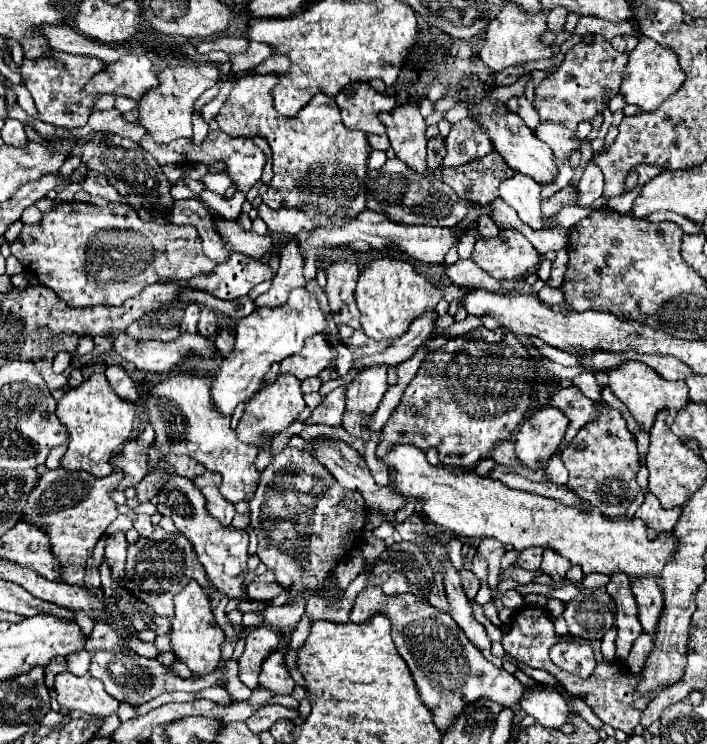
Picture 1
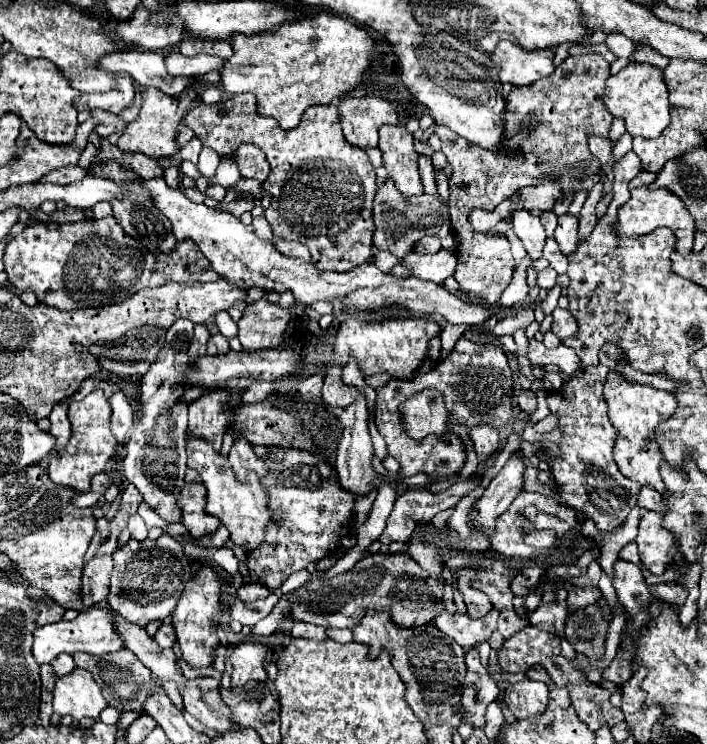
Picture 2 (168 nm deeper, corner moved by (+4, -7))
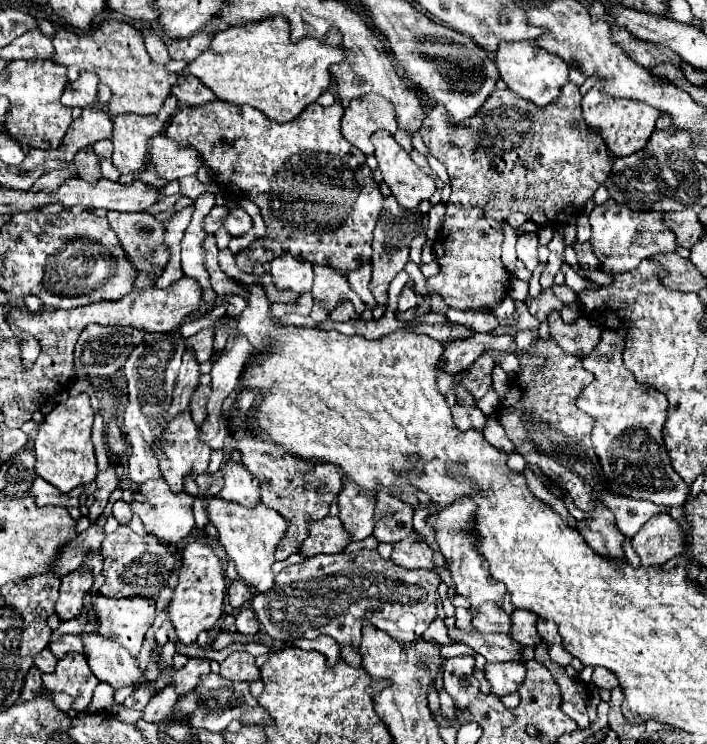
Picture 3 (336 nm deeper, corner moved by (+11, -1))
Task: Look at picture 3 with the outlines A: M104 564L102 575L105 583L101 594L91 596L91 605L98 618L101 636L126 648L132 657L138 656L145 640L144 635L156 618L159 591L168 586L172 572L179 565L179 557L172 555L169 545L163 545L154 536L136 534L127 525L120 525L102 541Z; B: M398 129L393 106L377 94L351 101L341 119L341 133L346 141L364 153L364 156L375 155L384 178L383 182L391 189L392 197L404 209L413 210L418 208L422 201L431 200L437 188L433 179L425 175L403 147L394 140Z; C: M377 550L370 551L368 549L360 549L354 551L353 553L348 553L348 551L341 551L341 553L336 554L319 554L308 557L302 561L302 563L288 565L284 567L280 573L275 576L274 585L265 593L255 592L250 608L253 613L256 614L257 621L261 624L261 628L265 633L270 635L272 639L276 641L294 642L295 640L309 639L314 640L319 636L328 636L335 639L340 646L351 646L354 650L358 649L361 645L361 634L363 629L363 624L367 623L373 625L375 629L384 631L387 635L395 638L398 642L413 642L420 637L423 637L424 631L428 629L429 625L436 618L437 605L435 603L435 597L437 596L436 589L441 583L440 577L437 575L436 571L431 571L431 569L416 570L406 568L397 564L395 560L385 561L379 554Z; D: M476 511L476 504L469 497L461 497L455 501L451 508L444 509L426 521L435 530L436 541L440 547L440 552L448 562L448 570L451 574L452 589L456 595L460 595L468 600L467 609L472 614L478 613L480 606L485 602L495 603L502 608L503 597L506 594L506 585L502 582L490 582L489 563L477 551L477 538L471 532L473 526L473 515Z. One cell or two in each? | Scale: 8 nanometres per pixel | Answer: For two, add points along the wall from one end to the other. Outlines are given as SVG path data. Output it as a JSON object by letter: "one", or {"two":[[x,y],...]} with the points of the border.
{"A":{"two":[[100,594],[111,597],[124,597],[133,594],[155,597]]},"B":{"two":[[393,136],[382,129],[376,131],[370,137],[374,147],[373,154]]},"C":"one","D":"one"}

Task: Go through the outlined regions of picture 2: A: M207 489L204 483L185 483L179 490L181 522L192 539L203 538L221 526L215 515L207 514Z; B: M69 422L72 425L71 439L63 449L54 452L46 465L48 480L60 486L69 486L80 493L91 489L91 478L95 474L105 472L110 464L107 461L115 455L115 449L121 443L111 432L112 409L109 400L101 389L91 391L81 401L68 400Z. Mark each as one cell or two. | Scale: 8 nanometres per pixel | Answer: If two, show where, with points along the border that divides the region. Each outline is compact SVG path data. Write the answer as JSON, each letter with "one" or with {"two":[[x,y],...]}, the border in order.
{"A":"one","B":"one"}

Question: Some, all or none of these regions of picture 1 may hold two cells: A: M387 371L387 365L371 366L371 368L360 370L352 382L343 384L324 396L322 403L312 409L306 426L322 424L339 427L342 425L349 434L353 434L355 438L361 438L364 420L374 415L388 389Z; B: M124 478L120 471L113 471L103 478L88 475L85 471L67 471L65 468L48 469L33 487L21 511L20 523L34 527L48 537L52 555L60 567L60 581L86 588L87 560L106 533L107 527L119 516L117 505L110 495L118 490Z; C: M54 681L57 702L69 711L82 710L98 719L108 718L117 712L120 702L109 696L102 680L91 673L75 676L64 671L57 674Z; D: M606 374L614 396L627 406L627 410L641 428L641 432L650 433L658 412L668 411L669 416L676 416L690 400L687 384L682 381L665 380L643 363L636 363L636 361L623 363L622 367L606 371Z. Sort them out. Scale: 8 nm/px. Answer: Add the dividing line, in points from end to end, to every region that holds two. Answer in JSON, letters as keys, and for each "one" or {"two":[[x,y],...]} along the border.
{"A":{"two":[[349,384],[345,393],[342,424]]},"B":"one","C":"one","D":"one"}

